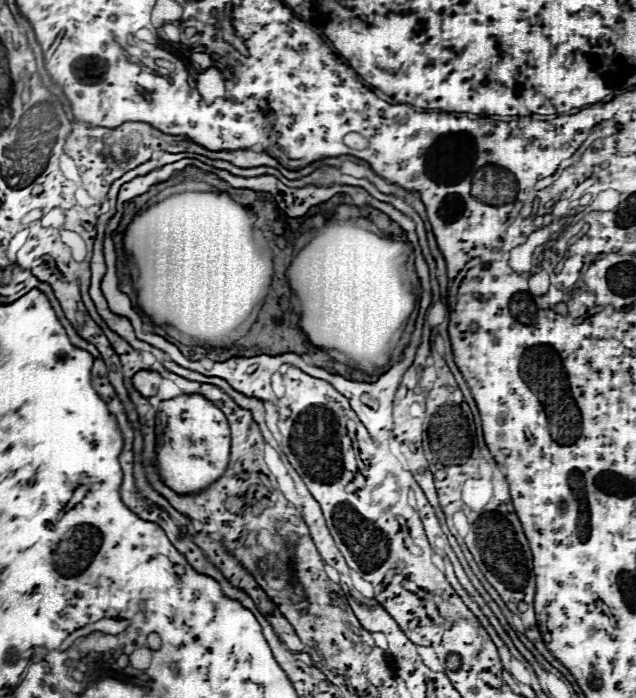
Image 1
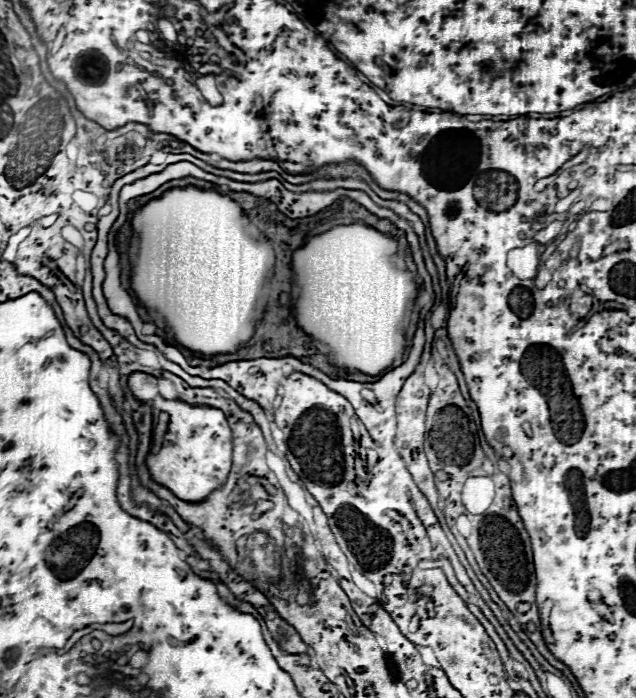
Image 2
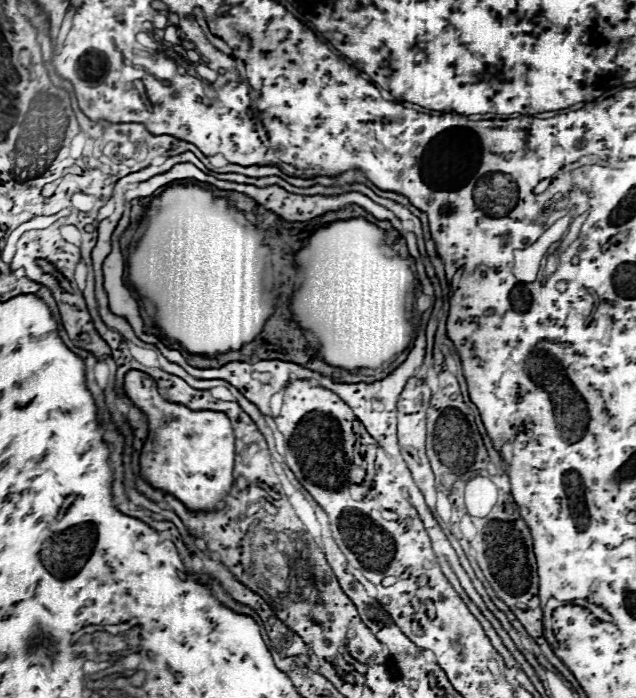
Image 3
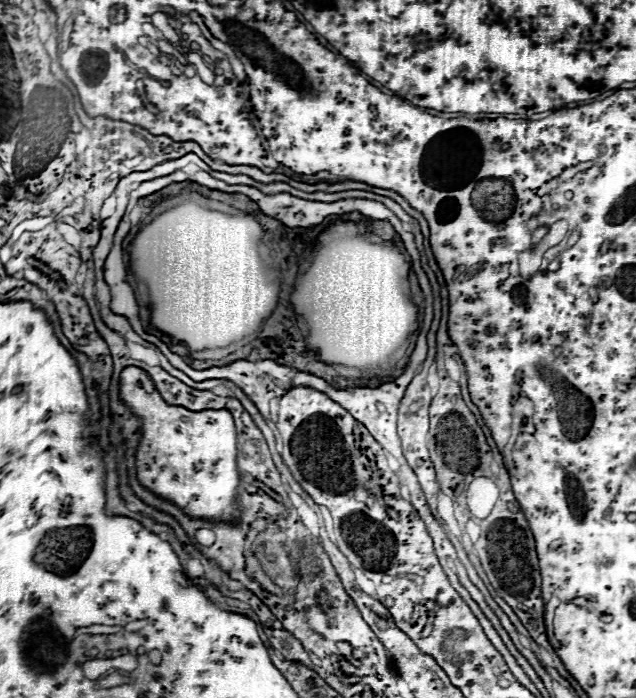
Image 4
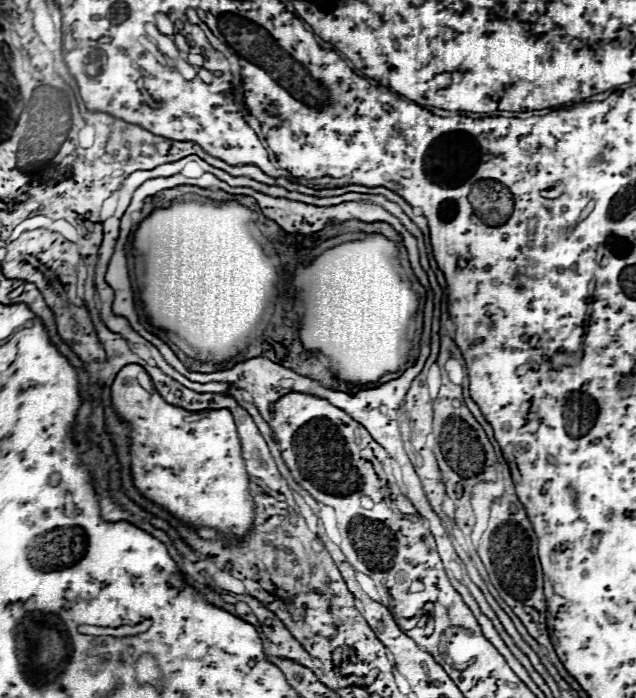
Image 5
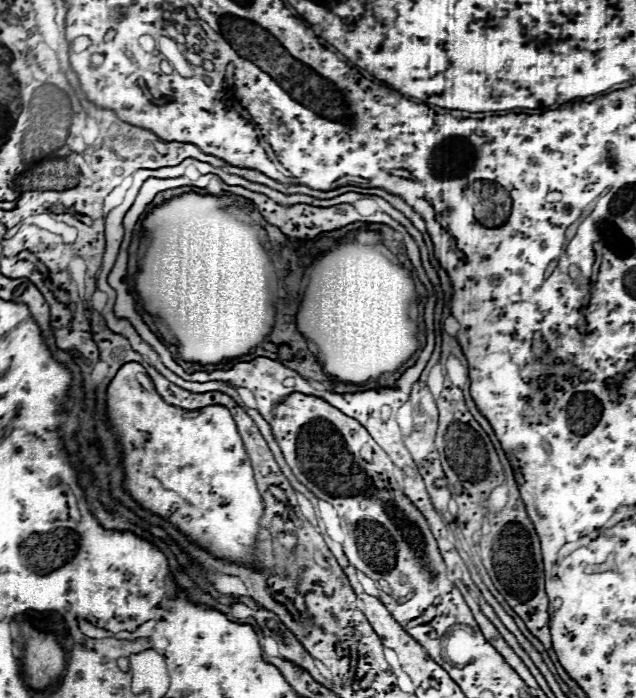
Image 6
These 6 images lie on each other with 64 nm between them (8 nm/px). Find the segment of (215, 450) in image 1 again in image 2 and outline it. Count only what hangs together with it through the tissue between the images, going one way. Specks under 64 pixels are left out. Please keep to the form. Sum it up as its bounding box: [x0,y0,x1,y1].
[128,372,232,502]

